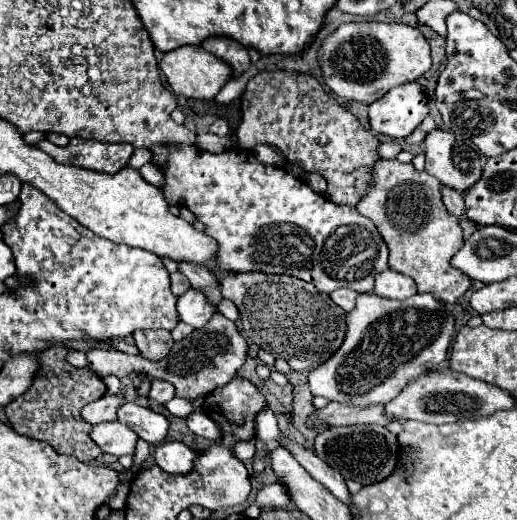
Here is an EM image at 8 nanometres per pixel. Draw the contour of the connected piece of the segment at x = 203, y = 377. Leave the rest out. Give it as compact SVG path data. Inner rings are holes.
M219 312L215 314L213 320L209 320L209 324L205 328L195 330L189 338L183 338L181 342L175 342L169 356L153 362L153 360L145 360L139 356L127 356L123 352L117 350L105 350L105 354L99 354L101 348L93 348L87 352L87 360L95 364L97 374L99 376L107 376L107 374L125 374L125 370L129 372L145 372L151 378L159 378L159 380L167 380L175 386L175 392L179 398L197 398L197 396L207 396L213 390L229 384L229 380L235 378L237 370L243 366L245 356L247 356L247 342L243 340L243 336L239 334L237 326L231 320L225 320L225 316L221 316ZM97 352L97 356L93 356ZM105 356L105 358L99 358ZM103 366L103 370L101 370Z

